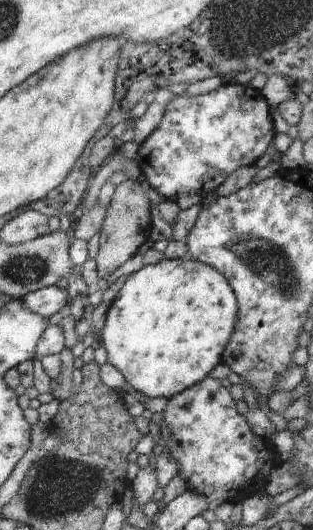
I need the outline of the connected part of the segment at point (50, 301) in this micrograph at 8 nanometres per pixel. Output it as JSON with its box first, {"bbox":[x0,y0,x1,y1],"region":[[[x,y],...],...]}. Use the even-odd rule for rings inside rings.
{"bbox":[22,284,68,320],"region":[[[55,284],[31,292],[22,299],[22,303],[28,311],[48,320],[50,316],[59,313],[66,303],[68,304],[68,293]]]}

